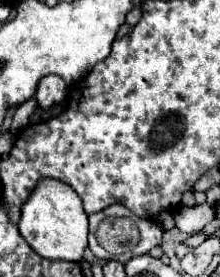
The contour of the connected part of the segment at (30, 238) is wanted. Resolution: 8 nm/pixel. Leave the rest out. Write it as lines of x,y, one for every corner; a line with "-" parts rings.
45,179
45,183
33,191
29,203
21,207
19,231
33,251
45,259
81,261
87,249
87,215
81,207
81,199
77,199
65,183
57,183
57,179

